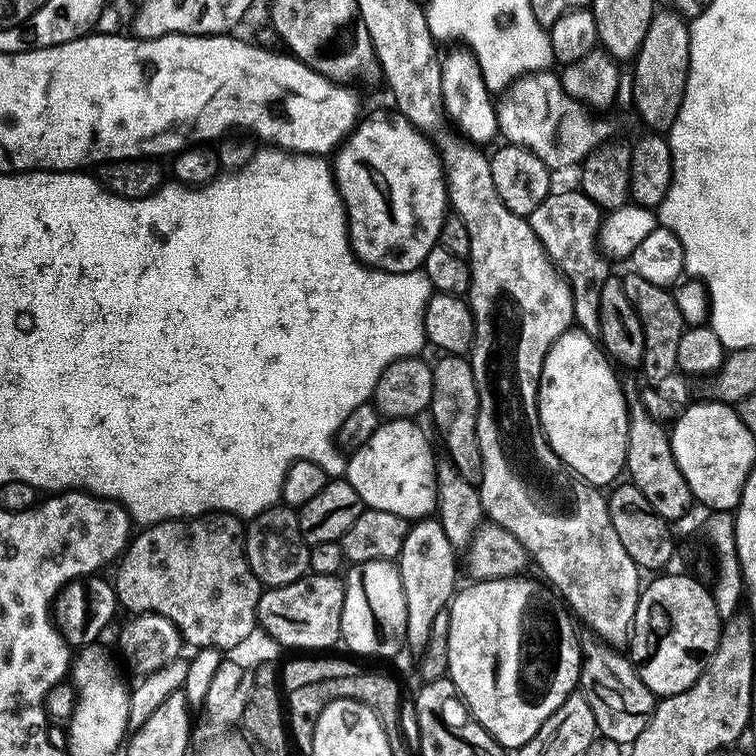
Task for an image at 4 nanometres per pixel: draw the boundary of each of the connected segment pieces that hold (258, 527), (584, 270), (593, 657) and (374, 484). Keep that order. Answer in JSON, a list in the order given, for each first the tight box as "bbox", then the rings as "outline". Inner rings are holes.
[{"bbox":[244,506,310,589],"outline":[[[287,506],[267,508],[262,514],[251,517],[247,521],[244,534],[244,556],[252,573],[260,579],[265,589],[284,587],[307,576],[308,550],[310,545],[300,533],[300,517],[297,509]]]},{"bbox":[526,190,610,338],"outline":[[[579,190],[573,192],[553,191],[538,206],[538,210],[526,217],[534,230],[544,253],[556,271],[567,281],[572,291],[572,314],[579,331],[593,338],[599,337],[598,298],[607,282],[610,269],[609,257],[604,254],[599,242],[602,209],[589,196]]]},{"bbox":[578,630,650,746],"outline":[[[591,630],[581,631],[578,636],[580,645],[580,683],[579,695],[586,698],[590,710],[594,710],[594,718],[599,735],[605,740],[613,740],[621,746],[631,746],[646,730],[650,716],[649,705],[644,705],[644,699],[649,699],[648,687],[640,681],[627,655],[619,656],[619,651],[613,650],[608,641],[601,640]]]},{"bbox":[346,419,437,518],"outline":[[[385,419],[368,444],[355,449],[346,460],[346,479],[369,508],[390,510],[405,518],[424,518],[437,507],[436,465],[432,448],[415,419]]]}]

